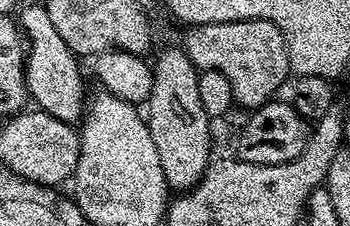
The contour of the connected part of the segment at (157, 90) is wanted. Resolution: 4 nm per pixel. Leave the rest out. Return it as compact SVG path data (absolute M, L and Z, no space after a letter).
M180 46L169 47L161 51L151 63L153 69L153 84L151 93L147 100L149 115L147 111L147 122L151 141L155 141L155 150L159 152L159 166L163 169L163 177L167 181L170 192L184 193L193 190L200 183L203 173L208 169L211 156L209 150L213 147L213 135L209 132L211 120L207 109L203 109L201 98L199 98L198 69L187 57L187 53Z

